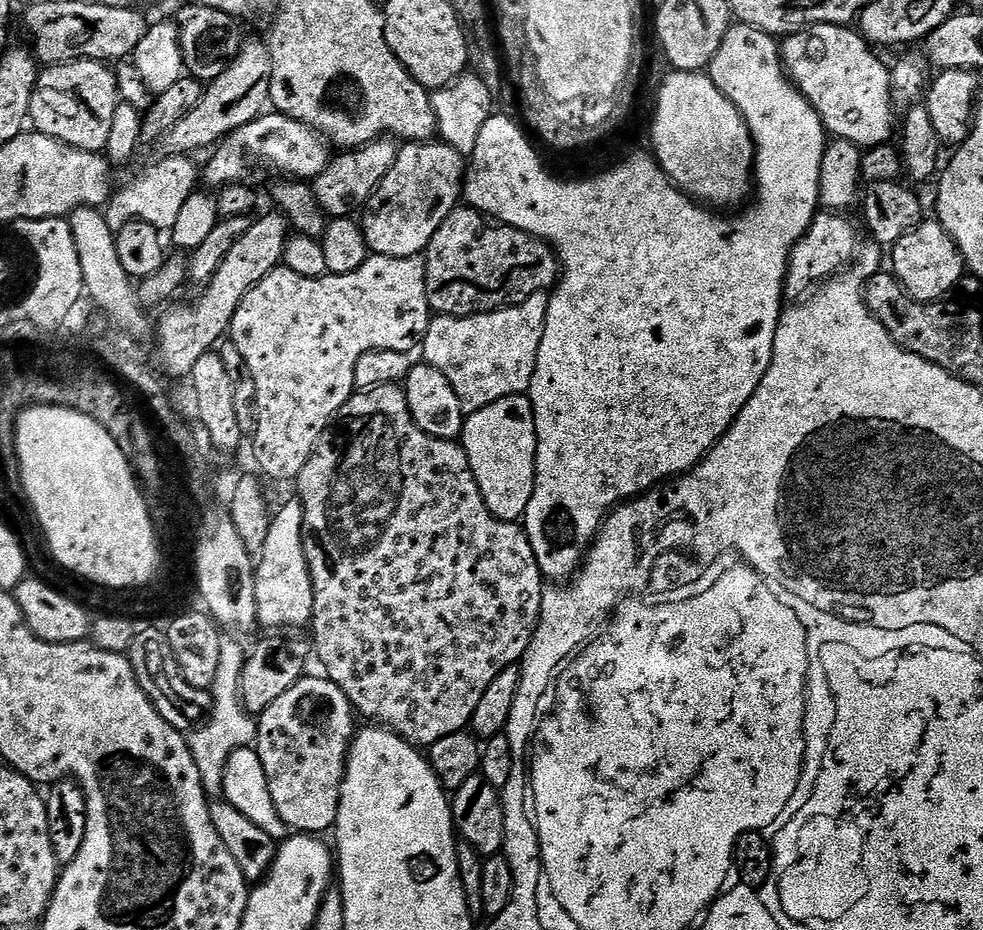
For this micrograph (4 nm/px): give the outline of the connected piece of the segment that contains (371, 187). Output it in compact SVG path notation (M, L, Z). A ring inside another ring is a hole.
M381 138L372 144L365 144L362 148L345 151L343 153L345 156L337 155L328 168L322 170L322 174L318 174L310 184L326 216L328 218L355 217L378 190L382 178L390 174L396 161L397 151L397 145L391 139Z

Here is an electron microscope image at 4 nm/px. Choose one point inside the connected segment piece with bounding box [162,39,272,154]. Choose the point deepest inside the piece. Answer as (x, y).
(238, 97)

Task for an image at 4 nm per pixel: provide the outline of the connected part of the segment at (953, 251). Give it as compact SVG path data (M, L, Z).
M925 219L917 228L907 232L899 242L891 245L890 252L890 268L896 279L913 300L920 300L924 304L945 299L965 279L964 255L954 238L940 225L939 219Z

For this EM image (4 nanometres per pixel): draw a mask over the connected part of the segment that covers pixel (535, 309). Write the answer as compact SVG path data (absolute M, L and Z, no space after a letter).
M548 292L530 294L526 302L473 316L433 315L422 341L423 363L446 374L465 414L507 396L523 396L534 378L538 346L546 326Z

